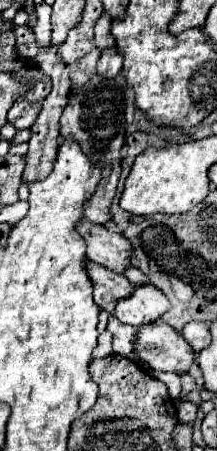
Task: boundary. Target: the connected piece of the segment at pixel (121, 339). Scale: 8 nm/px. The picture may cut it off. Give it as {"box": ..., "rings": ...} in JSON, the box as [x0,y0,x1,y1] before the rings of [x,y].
{"box":[107,316,151,372],"rings":[[[115,316],[109,318],[107,330],[113,334],[113,352],[127,356],[129,360],[135,360],[139,366],[143,366],[143,370],[151,372],[151,368],[147,364],[143,364],[143,360],[139,358],[139,354],[135,352],[135,340],[137,340],[137,328],[135,326],[127,326],[127,324],[119,324],[115,320]]]}

